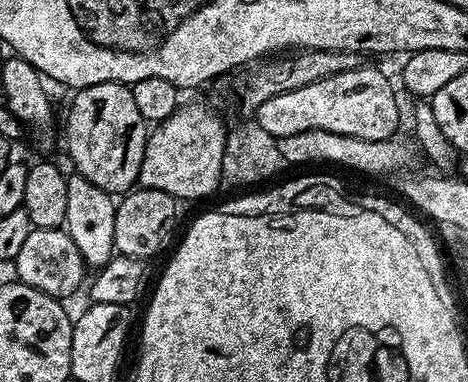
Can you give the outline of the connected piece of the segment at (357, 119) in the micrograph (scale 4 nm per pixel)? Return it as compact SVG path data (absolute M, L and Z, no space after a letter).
M364 67L309 83L309 87L297 87L297 91L273 95L253 110L253 120L276 139L316 129L357 139L390 141L398 134L399 101L381 70Z

